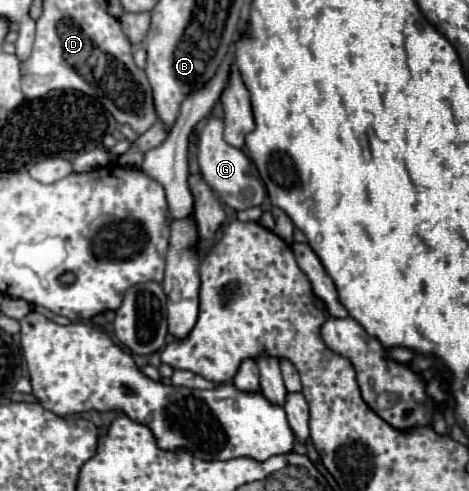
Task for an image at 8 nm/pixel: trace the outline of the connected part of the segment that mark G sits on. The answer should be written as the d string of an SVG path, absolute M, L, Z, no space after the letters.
M210 118L206 126L200 130L200 140L198 140L198 164L200 164L200 174L202 178L210 184L210 188L220 194L222 202L228 204L234 210L246 210L252 206L260 206L266 198L266 188L258 180L258 176L252 172L252 162L250 158L242 152L236 150L234 146L226 144L222 138L224 124L218 118Z

